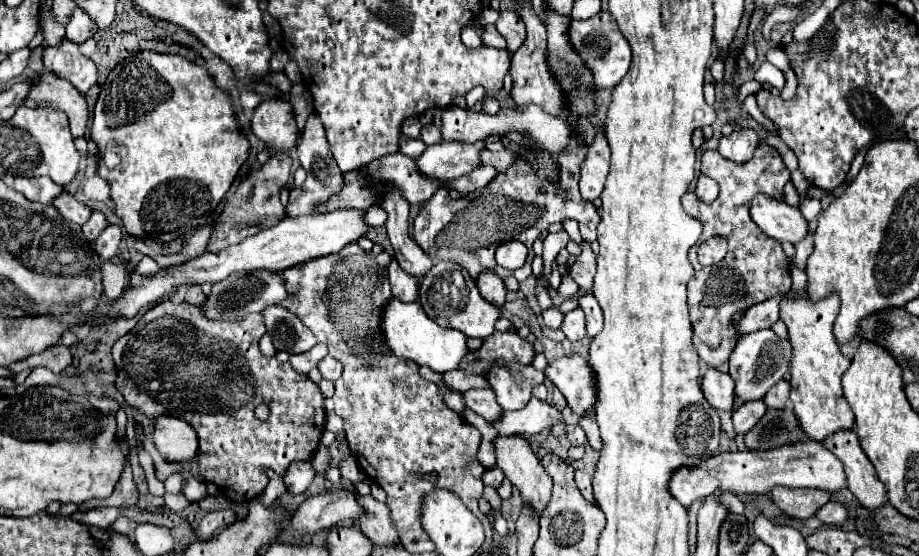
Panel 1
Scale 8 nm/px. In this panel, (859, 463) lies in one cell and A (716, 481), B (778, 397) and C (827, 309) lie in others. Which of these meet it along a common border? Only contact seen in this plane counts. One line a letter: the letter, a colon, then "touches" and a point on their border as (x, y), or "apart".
A: touches (839, 459)
B: apart
C: touches (837, 432)

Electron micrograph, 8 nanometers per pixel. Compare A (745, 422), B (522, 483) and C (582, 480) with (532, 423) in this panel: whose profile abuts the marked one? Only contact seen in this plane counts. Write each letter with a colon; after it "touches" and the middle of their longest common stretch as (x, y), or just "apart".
A: apart
B: touches (510, 435)
C: apart

